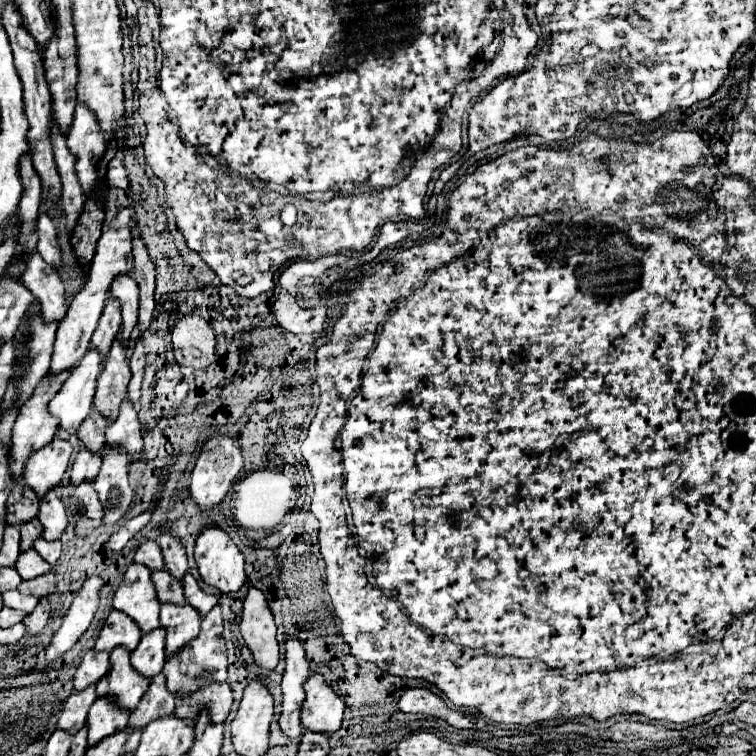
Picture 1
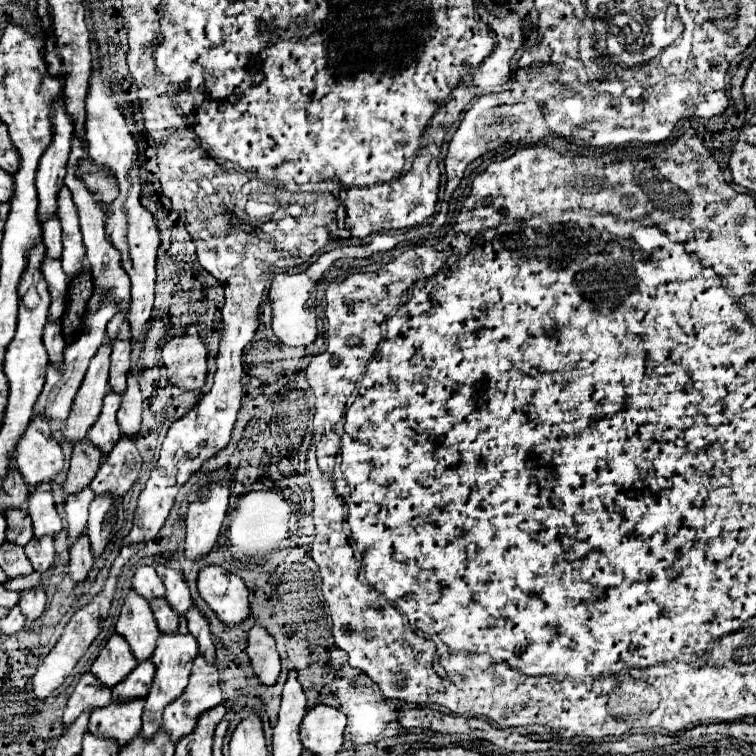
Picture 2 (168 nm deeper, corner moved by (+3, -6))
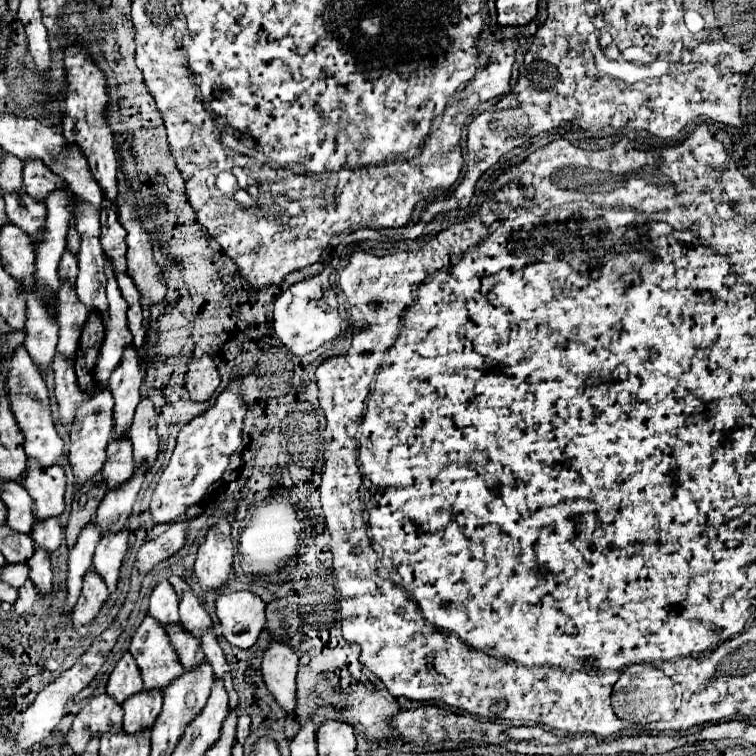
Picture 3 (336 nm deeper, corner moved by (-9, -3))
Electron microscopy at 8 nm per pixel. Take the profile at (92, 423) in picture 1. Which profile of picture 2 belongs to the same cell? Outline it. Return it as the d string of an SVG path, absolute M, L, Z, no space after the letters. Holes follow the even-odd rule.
M88 438L80 440L80 444L74 444L64 492L72 494L88 486L92 476L96 474L96 468L100 466L100 460L102 460L102 452L96 452L96 446Z

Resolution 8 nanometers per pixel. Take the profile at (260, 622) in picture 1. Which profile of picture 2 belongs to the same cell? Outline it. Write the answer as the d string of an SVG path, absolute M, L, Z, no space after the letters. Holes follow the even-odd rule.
M254 624L248 632L246 654L250 658L254 674L262 680L262 684L272 686L280 674L280 656L276 652L274 638L260 624Z

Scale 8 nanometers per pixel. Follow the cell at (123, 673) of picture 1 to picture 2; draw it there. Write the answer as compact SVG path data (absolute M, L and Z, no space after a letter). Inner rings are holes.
M110 700L104 708L92 710L88 730L104 738L110 736L124 746L140 732L142 708L144 700Z

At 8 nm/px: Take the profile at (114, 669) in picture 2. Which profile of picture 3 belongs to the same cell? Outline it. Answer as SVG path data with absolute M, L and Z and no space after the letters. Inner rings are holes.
M124 653L124 657L120 659L120 663L116 665L116 669L112 671L110 679L108 679L108 687L106 693L118 703L122 705L128 697L136 695L142 691L142 677L140 677L140 669L136 667L136 661L130 653Z

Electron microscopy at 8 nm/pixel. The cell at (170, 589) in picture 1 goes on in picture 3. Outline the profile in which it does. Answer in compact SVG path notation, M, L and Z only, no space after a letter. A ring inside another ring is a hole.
M180 625L166 627L166 633L168 633L170 643L176 649L178 659L182 661L184 669L194 669L196 665L200 665L200 661L204 661L204 653L202 653L200 641L194 639L190 633L186 633Z

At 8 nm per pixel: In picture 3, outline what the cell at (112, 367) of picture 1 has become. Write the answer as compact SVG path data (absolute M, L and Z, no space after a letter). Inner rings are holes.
M120 439L108 445L108 461L102 469L102 477L104 483L108 485L108 489L116 487L116 485L124 485L124 481L128 481L128 477L132 477L134 473L134 459L132 459L132 445L128 439Z

